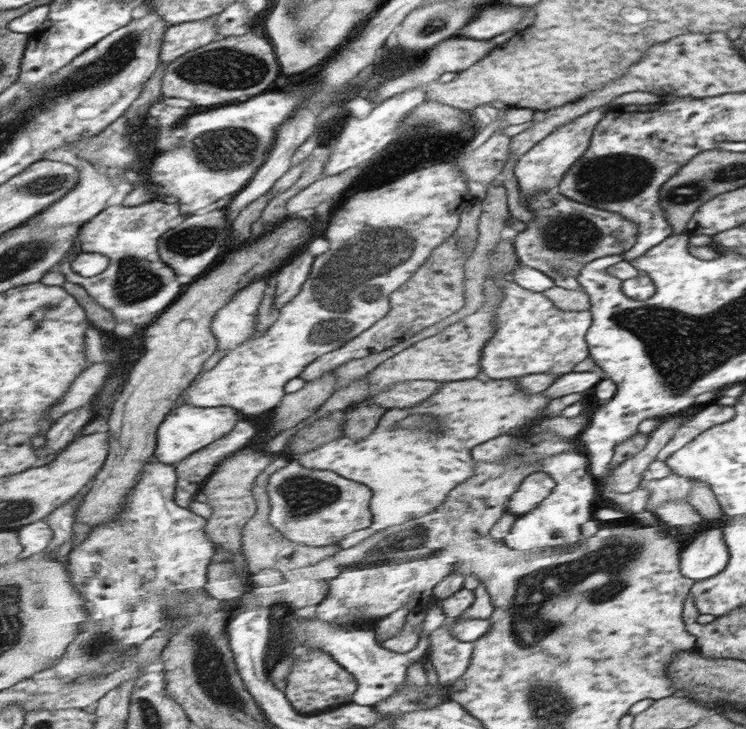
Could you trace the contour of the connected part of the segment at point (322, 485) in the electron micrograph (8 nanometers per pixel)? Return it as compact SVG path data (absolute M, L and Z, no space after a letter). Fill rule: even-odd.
M294 458L288 466L281 468L272 475L269 480L269 493L272 498L272 513L270 522L286 534L286 538L298 542L304 546L334 546L340 545L348 534L356 533L358 530L367 529L374 524L374 515L371 513L371 498L369 486L360 482L340 476L334 470L314 470L302 464Z

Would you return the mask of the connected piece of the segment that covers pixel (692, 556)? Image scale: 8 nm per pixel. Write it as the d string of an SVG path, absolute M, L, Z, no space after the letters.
M703 522L694 539L684 546L682 573L695 582L708 580L728 564L729 552L723 538L723 524Z

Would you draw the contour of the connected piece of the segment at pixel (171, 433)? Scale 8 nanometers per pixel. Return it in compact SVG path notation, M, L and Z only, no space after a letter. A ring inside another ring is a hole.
M188 403L177 407L172 410L171 414L168 414L163 426L160 426L158 450L155 458L166 464L176 466L186 460L186 458L190 458L192 454L204 450L206 446L210 446L214 442L227 437L244 416L244 412L232 406L204 408Z

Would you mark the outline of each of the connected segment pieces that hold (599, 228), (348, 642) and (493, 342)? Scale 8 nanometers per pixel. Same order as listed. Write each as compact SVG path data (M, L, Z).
M557 190L528 198L524 206L532 211L536 218L533 222L526 224L526 230L518 232L516 235L513 246L519 262L536 271L543 272L549 283L567 290L580 290L582 284L580 284L579 276L583 272L584 265L605 256L621 258L622 254L626 254L639 241L640 226L638 222L633 222L624 214L616 214L612 210L604 210L600 207L590 206L588 203L576 202Z
M435 600L426 613L418 645L411 652L402 654L387 650L382 646L374 628L366 627L366 630L353 630L352 627L332 625L332 623L317 617L302 619L294 627L288 627L288 623L283 624L278 635L278 642L288 645L286 649L290 651L297 647L307 647L330 653L341 666L344 666L348 672L355 676L356 682L359 684L359 688L355 690L349 703L358 703L361 706L373 708L380 702L386 702L388 698L394 697L397 690L408 687L407 665L419 662L429 649L429 638L426 635L430 635L434 630L440 628L446 618L452 618L452 616L446 616L440 608L440 600Z
M506 275L498 277L496 284L501 291L501 300L494 309L496 331L483 348L482 377L490 379L516 379L529 374L556 373L556 376L571 373L574 366L590 355L590 346L586 339L591 328L591 311L563 311L554 306L546 296L532 290L522 289Z

